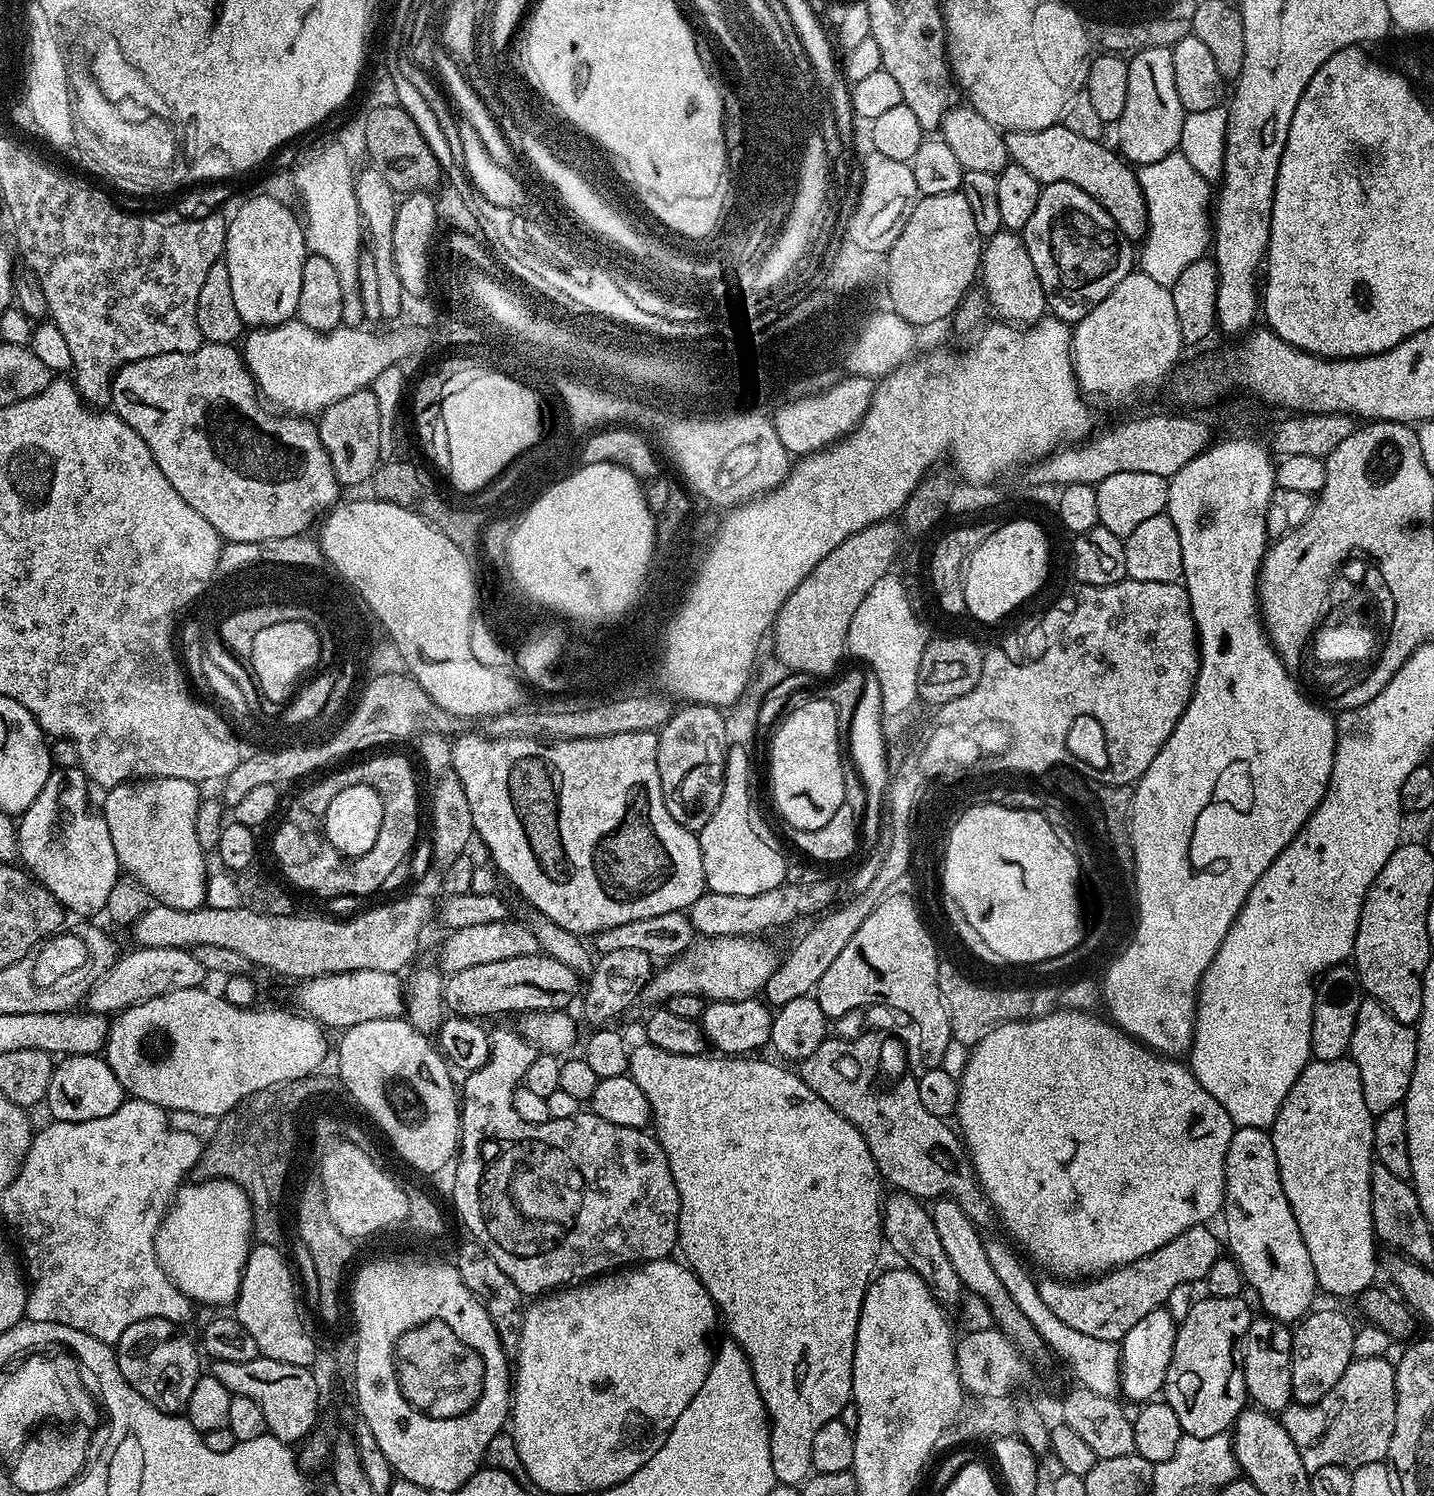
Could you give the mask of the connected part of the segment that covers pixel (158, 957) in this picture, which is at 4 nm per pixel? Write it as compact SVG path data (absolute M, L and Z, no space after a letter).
M158 946L157 948L133 947L133 952L128 952L114 960L111 968L88 992L86 997L86 1008L90 1012L98 1012L101 1014L119 1014L125 1008L146 1002L150 998L158 998L167 992L174 990L186 990L187 988L199 988L205 983L206 973L202 962L198 962L195 951L187 948L167 948L166 946Z

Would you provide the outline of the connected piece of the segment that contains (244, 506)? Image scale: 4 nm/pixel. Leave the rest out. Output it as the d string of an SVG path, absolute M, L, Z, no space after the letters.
M205 342L193 352L158 354L154 358L142 358L138 362L130 362L119 368L116 375L112 377L110 395L111 411L115 412L117 416L121 416L126 422L126 426L133 428L138 434L138 438L142 438L142 442L146 442L146 446L150 446L150 454L154 454L154 462L158 462L158 470L162 470L162 474L166 474L166 482L170 482L170 486L174 486L174 490L178 490L178 494L182 494L182 498L186 498L186 502L190 502L190 506L194 506L194 510L198 510L198 514L202 514L202 518L206 518L206 522L210 522L210 526L214 526L216 533L225 541L246 543L276 538L279 542L286 542L291 536L298 535L299 532L307 533L306 530L311 526L312 519L316 515L319 517L325 510L331 509L341 499L342 485L334 474L334 466L326 454L326 446L322 446L319 427L303 415L267 412L260 405L262 396L251 373L244 365L243 355L231 344Z

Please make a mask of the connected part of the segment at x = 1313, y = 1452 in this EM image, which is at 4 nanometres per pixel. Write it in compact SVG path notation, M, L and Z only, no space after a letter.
M1384 1356L1362 1357L1353 1359L1350 1366L1346 1366L1346 1374L1342 1374L1342 1378L1338 1378L1338 1382L1334 1386L1334 1390L1330 1390L1330 1394L1326 1394L1316 1404L1298 1404L1291 1403L1282 1413L1282 1423L1284 1428L1290 1434L1290 1438L1298 1446L1298 1450L1302 1454L1302 1462L1308 1467L1309 1473L1317 1472L1322 1466L1334 1466L1341 1464L1344 1468L1355 1470L1358 1466L1366 1466L1370 1462L1378 1462L1387 1457L1390 1450L1390 1438L1394 1438L1394 1418L1396 1417L1396 1370L1393 1361Z

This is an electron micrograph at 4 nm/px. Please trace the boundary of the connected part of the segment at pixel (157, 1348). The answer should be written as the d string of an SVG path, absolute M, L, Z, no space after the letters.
M146 1318L129 1326L114 1347L122 1378L126 1378L126 1382L130 1382L130 1386L146 1398L146 1402L158 1406L158 1410L173 1414L183 1413L187 1409L190 1394L194 1394L194 1386L202 1375L202 1356L197 1341L195 1344L181 1325L166 1318Z

